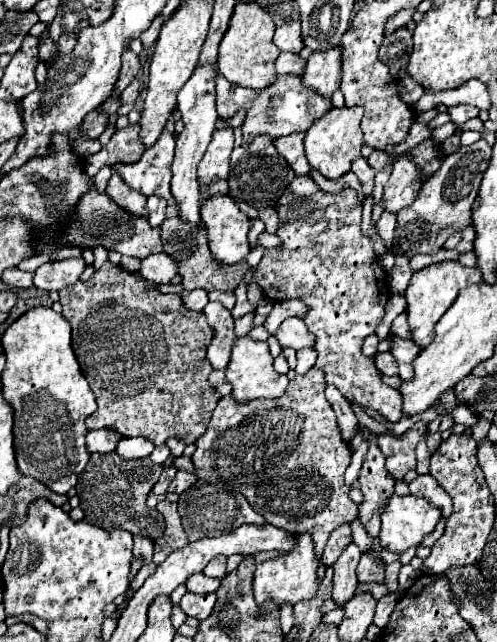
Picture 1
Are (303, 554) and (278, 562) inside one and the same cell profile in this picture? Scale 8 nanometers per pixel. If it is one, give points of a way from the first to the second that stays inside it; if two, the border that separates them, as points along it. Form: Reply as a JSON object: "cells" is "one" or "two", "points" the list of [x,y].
{"cells":"one","points":[[293,571],[281,571]]}

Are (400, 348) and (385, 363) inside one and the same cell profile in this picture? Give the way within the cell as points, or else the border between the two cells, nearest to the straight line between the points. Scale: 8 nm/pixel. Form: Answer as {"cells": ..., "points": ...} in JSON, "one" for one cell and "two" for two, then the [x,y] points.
{"cells":"two","points":[[389,352],[391,352],[391,355],[393,355],[393,357],[396,359],[398,365],[398,375]]}

